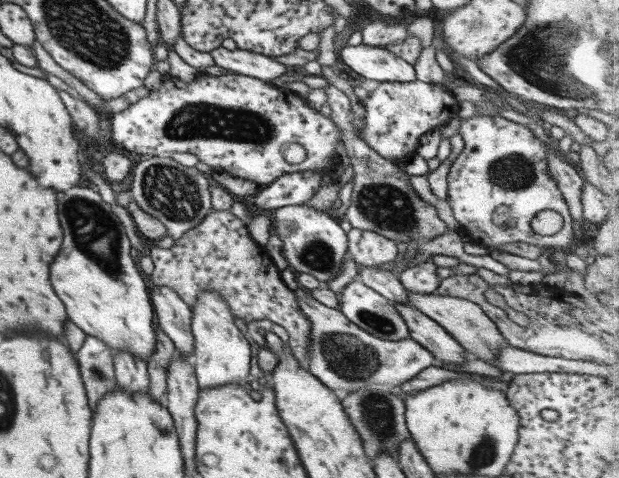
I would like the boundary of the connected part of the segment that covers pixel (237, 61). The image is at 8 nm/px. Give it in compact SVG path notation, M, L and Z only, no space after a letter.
M221 45L210 50L207 54L213 57L214 64L228 72L250 76L263 82L269 82L272 78L277 78L285 72L285 65L275 61L275 58L266 57L264 54L241 49L231 51Z

